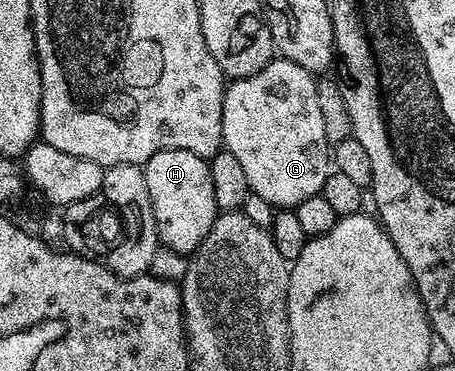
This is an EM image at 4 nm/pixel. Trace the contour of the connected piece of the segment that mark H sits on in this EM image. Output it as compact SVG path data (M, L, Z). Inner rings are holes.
M163 149L144 162L146 191L154 211L159 244L175 253L191 255L202 243L218 216L216 200L208 175L209 162L181 149Z

